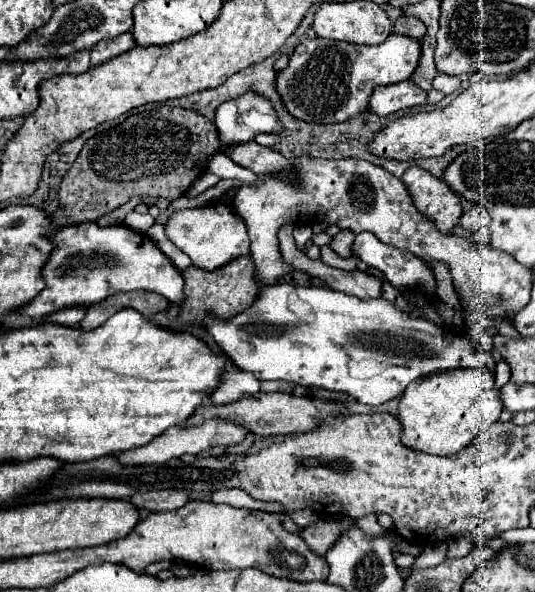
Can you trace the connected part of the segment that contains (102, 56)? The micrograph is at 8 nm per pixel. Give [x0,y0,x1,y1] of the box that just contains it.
[90,32,136,66]

